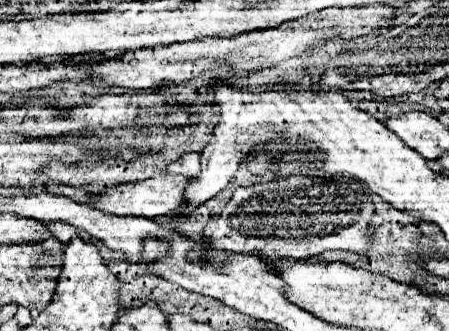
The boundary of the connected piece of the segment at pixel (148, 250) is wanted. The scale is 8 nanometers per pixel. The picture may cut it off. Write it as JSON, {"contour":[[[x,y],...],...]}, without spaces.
{"contour":[[[146,237],[146,245],[142,247],[142,257],[132,263],[154,263],[166,257],[166,241],[158,241],[158,237]]]}

